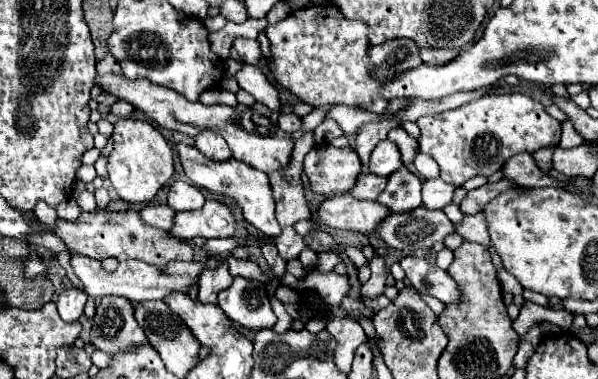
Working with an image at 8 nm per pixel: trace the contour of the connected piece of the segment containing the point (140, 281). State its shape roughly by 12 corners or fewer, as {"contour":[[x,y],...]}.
{"contour":[[70,254],[82,290],[96,296],[124,296],[130,302],[188,294],[206,262],[168,262],[160,270],[128,260],[116,272],[100,260]]}

